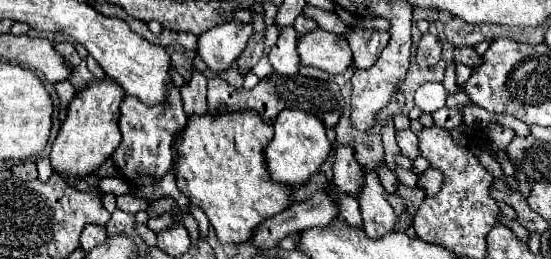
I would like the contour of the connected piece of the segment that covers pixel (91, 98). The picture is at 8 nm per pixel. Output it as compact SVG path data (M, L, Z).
M96 80L86 86L76 98L70 102L68 116L60 126L60 132L52 144L50 164L52 170L68 180L82 180L94 174L118 148L120 144L120 130L118 130L118 114L120 102L124 98L124 90L112 80Z

